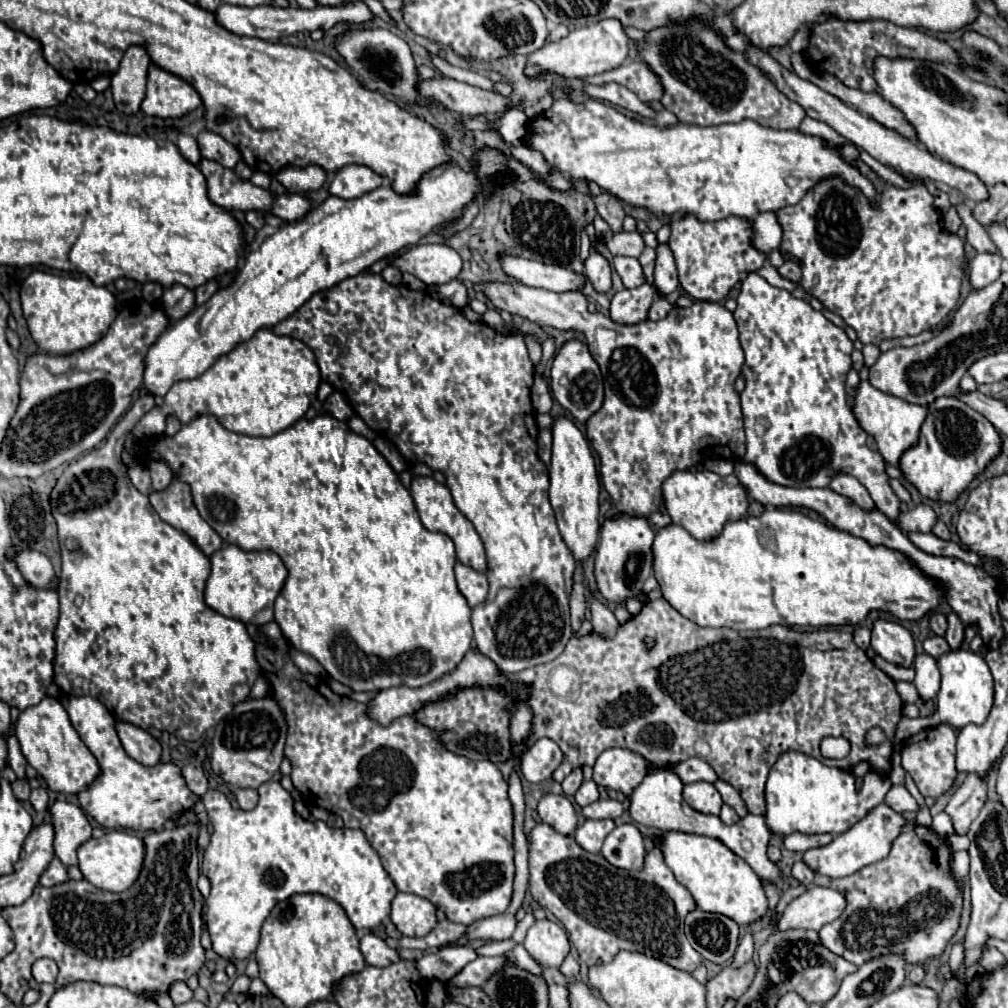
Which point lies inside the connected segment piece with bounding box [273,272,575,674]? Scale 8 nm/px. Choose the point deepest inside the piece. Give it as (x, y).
(444, 390)

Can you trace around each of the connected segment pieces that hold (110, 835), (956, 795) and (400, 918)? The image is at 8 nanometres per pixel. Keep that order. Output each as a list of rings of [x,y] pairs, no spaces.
[[[111,830],[101,838],[89,838],[87,842],[83,842],[77,848],[77,858],[79,870],[87,882],[101,890],[123,892],[135,882],[135,876],[139,876],[139,868],[143,862],[143,840],[123,830]]]
[[[995,764],[987,770],[985,776],[979,776],[975,772],[969,774],[965,778],[965,782],[959,788],[955,788],[955,792],[951,794],[951,800],[945,808],[945,812],[953,818],[955,832],[967,834],[969,824],[977,818],[979,810],[983,808],[983,804],[987,800],[987,780],[993,770],[995,770]]]
[[[397,892],[393,898],[389,918],[403,936],[425,936],[437,924],[435,906],[417,894],[405,892]]]

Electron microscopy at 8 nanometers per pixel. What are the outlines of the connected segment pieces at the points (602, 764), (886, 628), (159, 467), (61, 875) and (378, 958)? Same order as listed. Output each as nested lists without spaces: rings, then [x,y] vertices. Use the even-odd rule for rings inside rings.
[[[609,748],[597,758],[593,766],[593,780],[599,786],[621,790],[629,796],[647,772],[649,764],[641,754],[627,748]]]
[[[875,620],[871,628],[871,648],[893,664],[913,666],[915,646],[907,628],[891,620]]]
[[[153,460],[153,462],[147,464],[147,468],[149,468],[151,478],[153,478],[153,490],[161,492],[161,490],[165,490],[165,488],[171,484],[173,474],[171,474],[171,470],[167,468],[167,464],[163,464],[161,460]]]
[[[53,858],[51,864],[47,866],[47,870],[39,876],[39,884],[41,886],[55,886],[55,884],[61,884],[61,882],[67,882],[67,880],[69,880],[67,870],[61,864],[59,858]]]
[[[371,932],[361,938],[361,952],[369,966],[383,968],[383,966],[399,962],[399,952],[395,948],[389,948],[383,938],[379,938]]]

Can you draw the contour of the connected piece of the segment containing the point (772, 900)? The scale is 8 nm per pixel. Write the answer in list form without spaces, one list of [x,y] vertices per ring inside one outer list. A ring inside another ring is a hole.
[[[762,882],[766,897],[768,899],[769,909],[775,910],[780,899],[780,890],[777,885]]]

